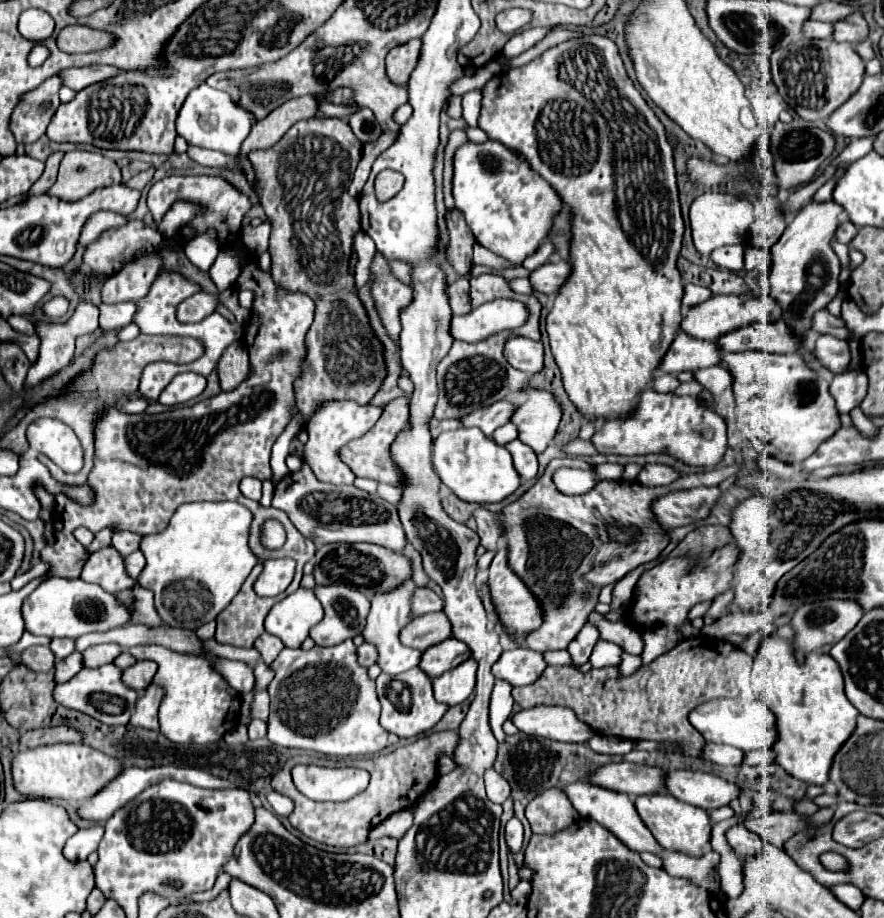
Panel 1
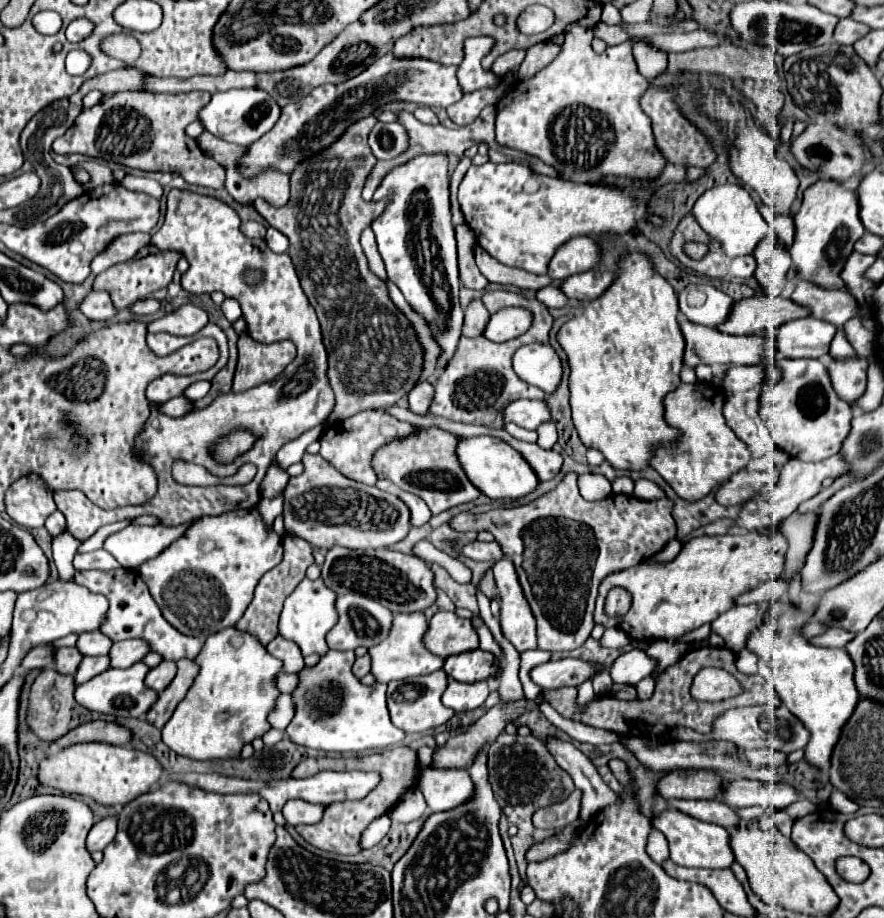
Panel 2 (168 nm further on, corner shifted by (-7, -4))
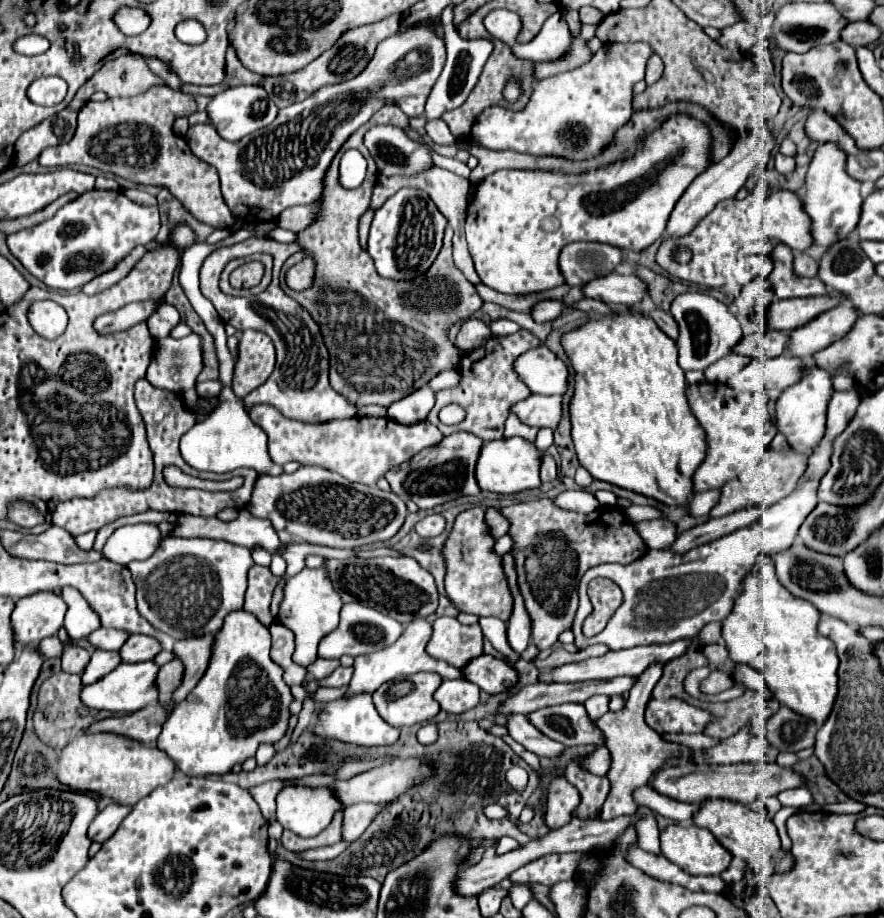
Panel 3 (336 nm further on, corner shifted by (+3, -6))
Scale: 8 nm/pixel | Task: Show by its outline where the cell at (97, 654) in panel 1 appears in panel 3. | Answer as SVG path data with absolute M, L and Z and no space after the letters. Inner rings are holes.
M131 634L127 638L127 644L119 650L121 662L145 662L151 660L161 650L161 644L157 638L143 636L143 634Z

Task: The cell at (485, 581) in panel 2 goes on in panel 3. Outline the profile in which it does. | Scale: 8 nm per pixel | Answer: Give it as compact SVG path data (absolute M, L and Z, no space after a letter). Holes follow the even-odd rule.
M475 506L457 516L455 526L445 544L445 560L447 560L447 576L445 590L449 600L461 610L477 616L495 616L503 622L509 620L511 614L511 592L507 588L507 580L501 568L501 556L493 554L491 548L495 540L487 534L487 526L483 522L485 508Z

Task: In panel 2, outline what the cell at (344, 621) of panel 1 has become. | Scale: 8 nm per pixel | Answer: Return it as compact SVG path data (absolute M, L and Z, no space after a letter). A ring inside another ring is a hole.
M361 594L339 596L337 612L339 612L339 622L327 634L327 644L331 650L355 650L357 646L371 648L387 638L391 624L393 624L393 612L389 608L385 608L381 602L377 602L373 598L365 598Z

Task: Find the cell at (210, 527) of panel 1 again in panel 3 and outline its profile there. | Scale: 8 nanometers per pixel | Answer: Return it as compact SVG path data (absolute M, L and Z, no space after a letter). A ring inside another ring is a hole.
M165 536L159 550L143 560L131 562L127 568L133 574L137 586L137 610L145 616L159 632L181 640L191 636L215 634L223 626L229 612L243 608L243 596L247 590L247 572L253 566L251 552L243 546L235 546L225 540L203 540L203 538L173 538Z

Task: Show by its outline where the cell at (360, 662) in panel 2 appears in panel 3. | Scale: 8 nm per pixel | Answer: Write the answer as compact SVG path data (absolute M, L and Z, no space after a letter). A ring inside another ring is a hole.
M339 666L331 676L327 676L325 680L321 680L319 686L335 686L335 688L339 688L339 686L349 684L351 676L353 676L353 668L351 666L349 668L347 666Z

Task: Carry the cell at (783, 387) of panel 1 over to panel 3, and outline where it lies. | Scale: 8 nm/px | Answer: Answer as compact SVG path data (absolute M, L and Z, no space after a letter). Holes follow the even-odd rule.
M807 366L803 370L803 376L799 384L785 388L781 396L775 402L775 428L781 432L791 448L797 452L803 452L805 456L811 456L815 452L815 444L823 440L823 432L827 432L827 402L833 394L831 386L831 374L819 366Z

